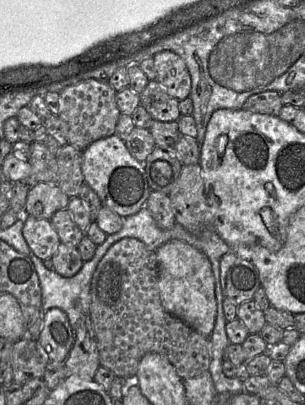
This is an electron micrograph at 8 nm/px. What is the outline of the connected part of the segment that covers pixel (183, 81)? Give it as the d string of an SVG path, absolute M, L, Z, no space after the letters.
M160 51L153 56L156 80L163 89L179 101L190 96L191 76L184 60L171 51Z

